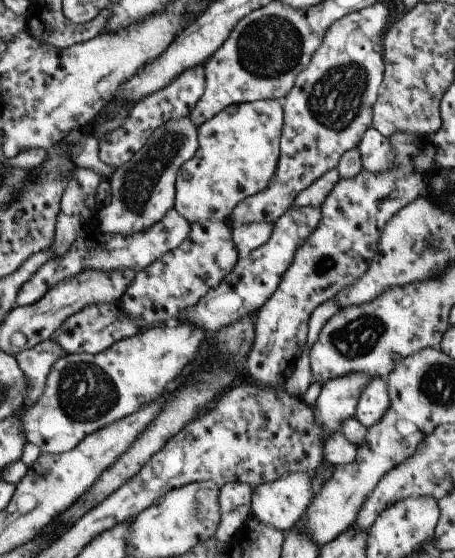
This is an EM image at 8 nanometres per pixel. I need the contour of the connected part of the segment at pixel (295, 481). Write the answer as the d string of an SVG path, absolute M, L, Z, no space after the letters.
M294 472L286 477L252 487L250 513L254 514L262 523L279 529L283 533L298 523L305 509L313 499L309 477L307 474Z

